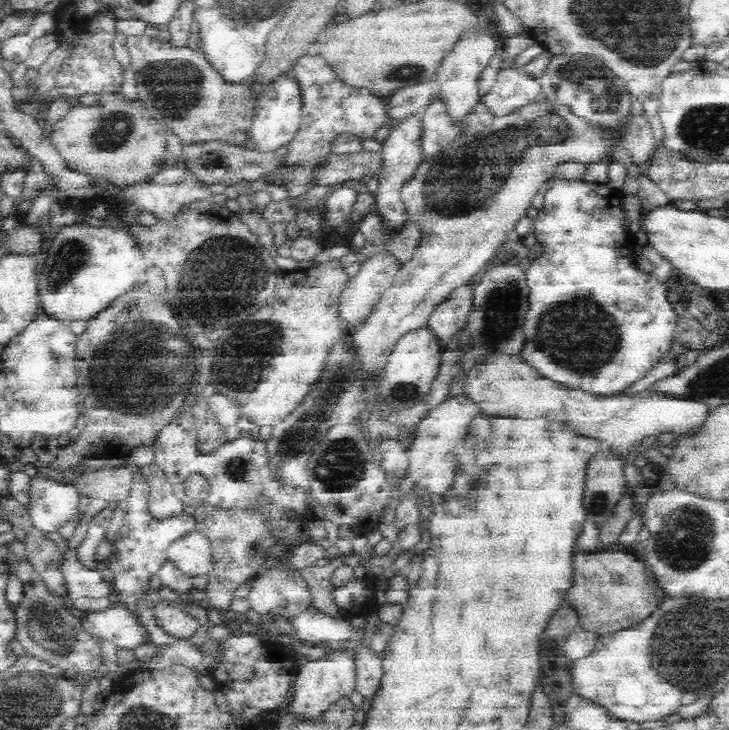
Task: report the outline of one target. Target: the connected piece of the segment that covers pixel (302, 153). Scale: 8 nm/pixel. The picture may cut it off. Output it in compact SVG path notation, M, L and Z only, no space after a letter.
M302 56L293 68L290 73L298 83L302 101L301 122L294 139L275 153L278 171L272 181L288 192L287 200L295 206L293 223L300 230L308 230L320 238L325 225L325 206L323 202L318 202L306 207L304 198L318 185L315 179L330 159L332 142L340 134L354 134L362 142L374 139L380 128L391 125L389 107L385 98L374 96L368 89L344 84L319 56Z

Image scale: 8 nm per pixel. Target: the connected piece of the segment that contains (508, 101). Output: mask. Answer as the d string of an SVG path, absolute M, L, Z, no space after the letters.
M510 67L499 70L490 92L479 98L479 104L494 117L506 117L541 99L540 90L536 78L523 69Z

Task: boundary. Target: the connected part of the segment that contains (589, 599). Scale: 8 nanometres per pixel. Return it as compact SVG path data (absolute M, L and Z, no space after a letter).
M622 550L576 554L573 566L574 582L566 594L566 600L576 612L572 608L558 608L546 628L546 634L550 638L568 636L578 622L582 630L596 632L600 636L640 624L658 608L658 598L654 594L654 588L648 586L648 577L642 562L632 556L631 552Z

